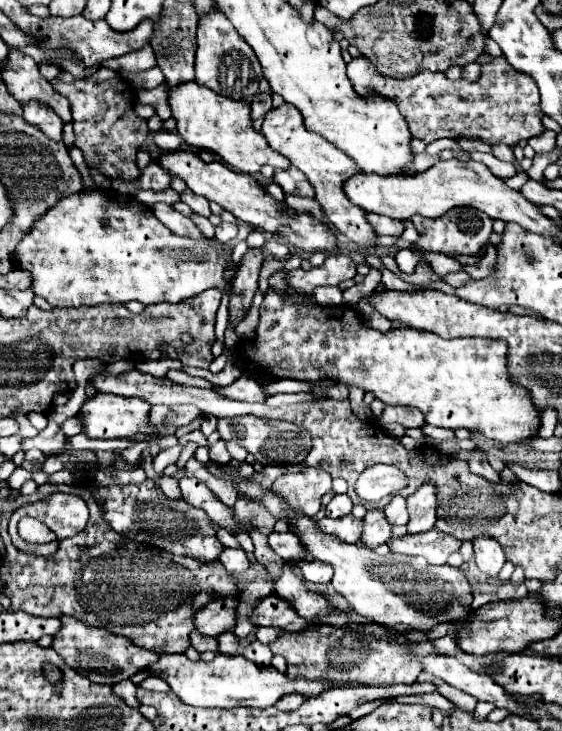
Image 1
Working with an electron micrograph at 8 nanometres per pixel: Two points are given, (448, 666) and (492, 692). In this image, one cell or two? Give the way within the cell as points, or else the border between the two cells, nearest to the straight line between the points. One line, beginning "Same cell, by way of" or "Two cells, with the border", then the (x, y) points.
Same cell, by way of (471, 679)

